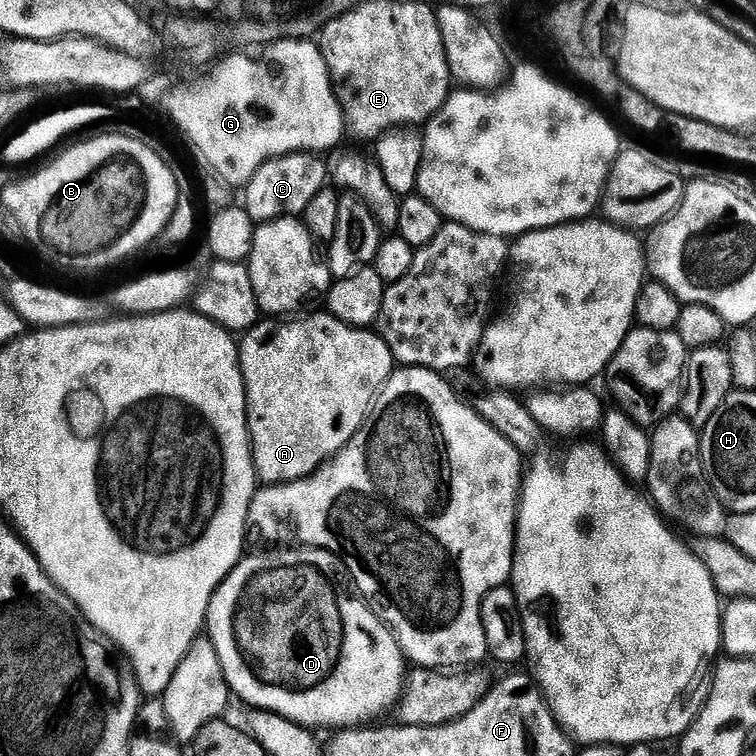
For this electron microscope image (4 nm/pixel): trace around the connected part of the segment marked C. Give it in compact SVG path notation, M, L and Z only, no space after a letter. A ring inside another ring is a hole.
M291 152L277 160L267 160L245 185L246 196L242 200L252 221L257 224L303 215L306 206L316 198L330 182L330 164L320 154Z

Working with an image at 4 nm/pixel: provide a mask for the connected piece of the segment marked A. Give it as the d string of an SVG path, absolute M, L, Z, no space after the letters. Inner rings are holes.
M304 314L299 318L288 318L283 322L277 322L272 318L261 319L254 327L243 333L238 344L240 349L240 369L244 375L246 406L248 407L248 433L252 439L252 461L256 467L257 477L268 486L291 484L293 480L303 480L311 477L313 472L317 472L333 456L337 456L360 433L360 429L364 427L369 419L374 407L374 401L380 394L380 389L388 383L388 377L394 371L392 352L386 346L384 339L375 331L352 327L329 314L322 314L322 316L308 315L312 314Z

